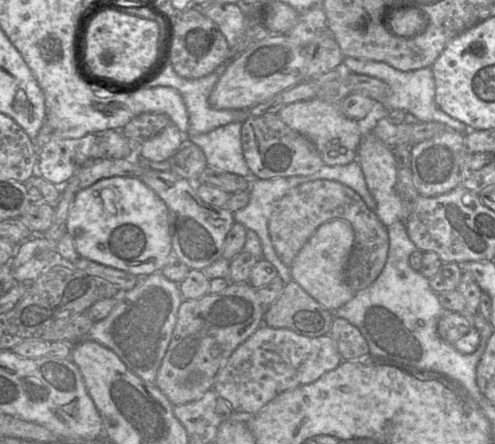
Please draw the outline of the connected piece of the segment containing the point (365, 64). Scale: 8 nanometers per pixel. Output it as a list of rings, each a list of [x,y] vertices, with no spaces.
[[[345,57],[343,64],[351,73],[371,76],[384,81],[391,89],[391,96],[383,104],[389,110],[401,109],[412,113],[420,122],[440,122],[462,134],[475,131],[472,127],[452,118],[438,107],[435,101],[436,86],[431,67],[413,71],[400,71],[384,62],[360,60],[351,57]]]

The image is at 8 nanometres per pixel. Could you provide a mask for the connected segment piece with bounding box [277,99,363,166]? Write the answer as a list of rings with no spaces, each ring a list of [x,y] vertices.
[[[320,99],[298,101],[284,106],[277,115],[290,128],[315,144],[325,165],[345,165],[357,160],[363,132],[358,121],[349,119],[341,113],[339,104]]]

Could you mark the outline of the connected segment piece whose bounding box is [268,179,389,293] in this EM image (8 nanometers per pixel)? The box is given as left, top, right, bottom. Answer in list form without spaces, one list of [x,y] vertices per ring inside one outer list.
[[[327,179],[305,182],[292,188],[277,201],[268,221],[268,231],[272,245],[279,259],[290,268],[294,258],[316,229],[332,219],[344,219],[353,228],[354,242],[346,265],[346,280],[352,290],[357,293],[371,285],[383,270],[388,257],[389,236],[387,227],[375,212],[367,207],[362,197],[343,183]]]

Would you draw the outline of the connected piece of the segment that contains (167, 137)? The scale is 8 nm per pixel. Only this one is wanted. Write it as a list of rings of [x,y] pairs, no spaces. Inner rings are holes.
[[[170,123],[157,134],[145,140],[137,150],[142,158],[161,162],[171,157],[185,139],[185,134]]]

